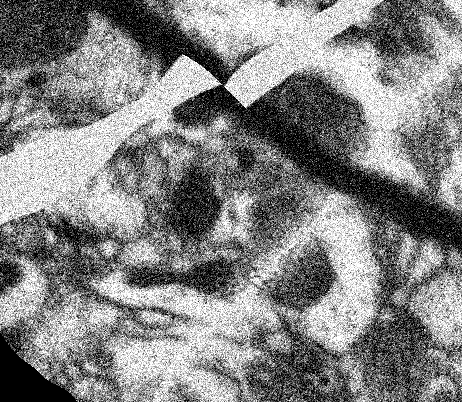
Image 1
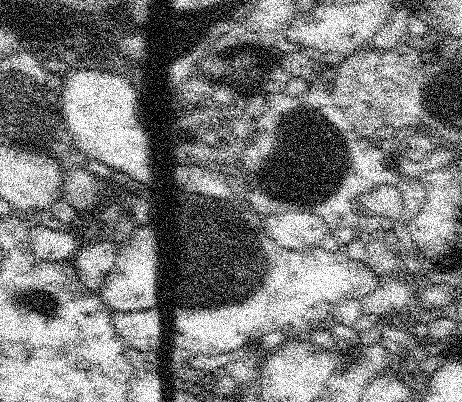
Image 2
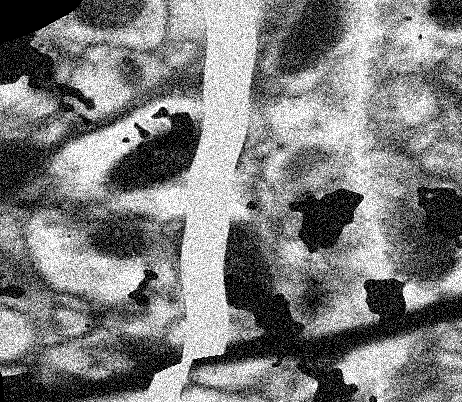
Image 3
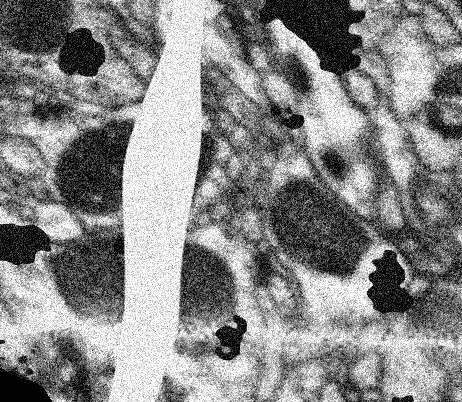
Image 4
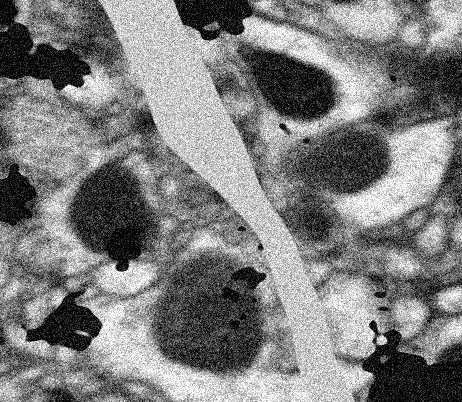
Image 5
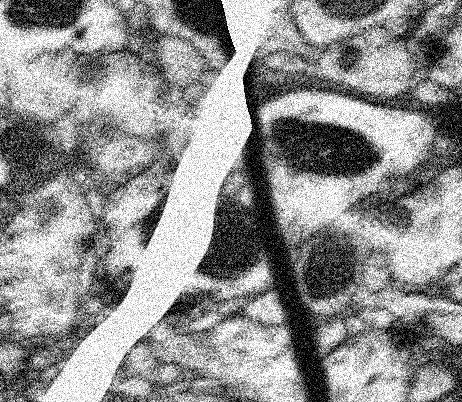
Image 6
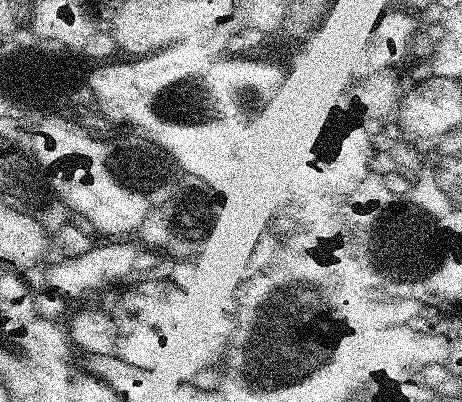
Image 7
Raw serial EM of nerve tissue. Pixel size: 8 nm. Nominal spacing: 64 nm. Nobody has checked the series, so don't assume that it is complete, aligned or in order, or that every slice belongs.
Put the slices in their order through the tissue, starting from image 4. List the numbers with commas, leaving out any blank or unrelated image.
4, 1, 2, 5, 7, 6, 3

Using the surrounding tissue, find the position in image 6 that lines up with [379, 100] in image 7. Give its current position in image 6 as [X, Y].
[185, 67]

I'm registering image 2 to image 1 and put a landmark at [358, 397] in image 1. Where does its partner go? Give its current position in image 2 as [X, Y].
[27, 61]

